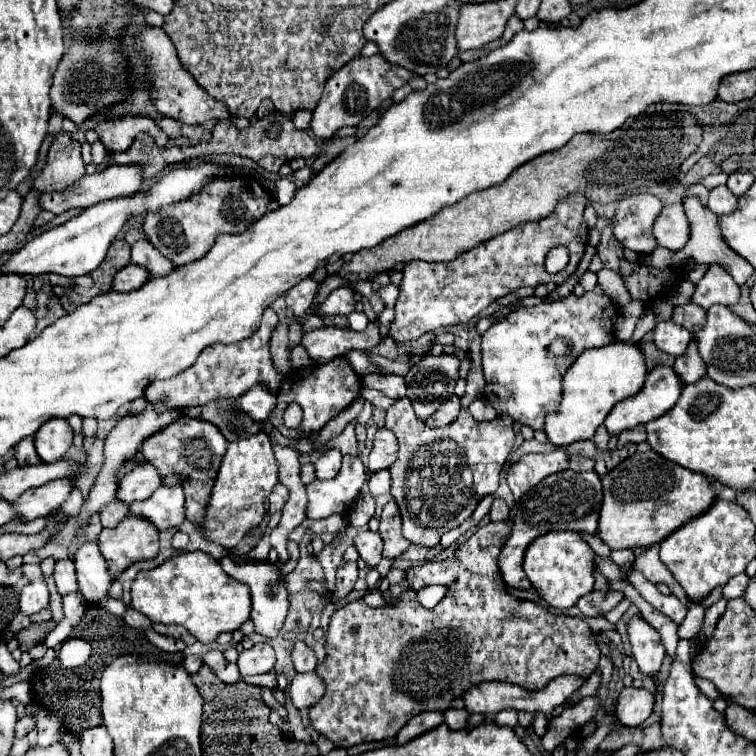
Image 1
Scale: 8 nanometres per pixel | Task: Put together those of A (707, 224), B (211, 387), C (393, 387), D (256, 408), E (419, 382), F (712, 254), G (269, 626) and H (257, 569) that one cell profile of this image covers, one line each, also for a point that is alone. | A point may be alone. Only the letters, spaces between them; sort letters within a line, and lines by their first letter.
A F
B
C
D
E
G H

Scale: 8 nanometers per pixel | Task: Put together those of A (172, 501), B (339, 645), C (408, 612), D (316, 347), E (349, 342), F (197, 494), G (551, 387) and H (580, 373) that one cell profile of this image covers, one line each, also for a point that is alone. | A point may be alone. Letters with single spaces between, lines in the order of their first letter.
A
B C
D E
F
G
H

